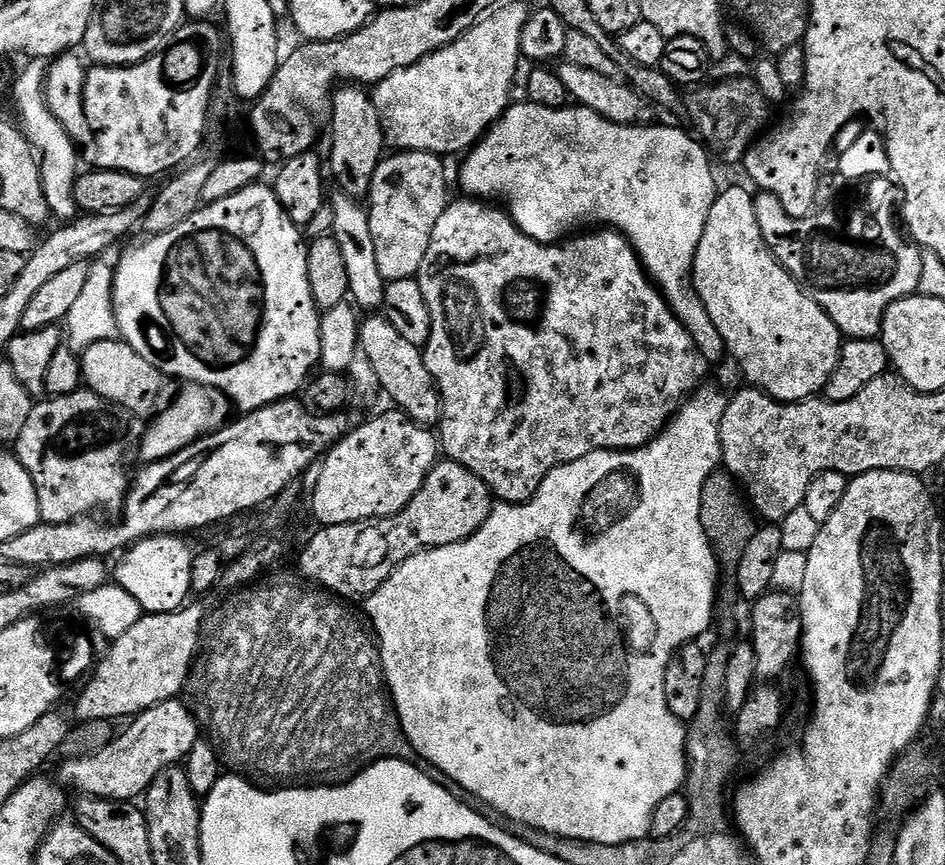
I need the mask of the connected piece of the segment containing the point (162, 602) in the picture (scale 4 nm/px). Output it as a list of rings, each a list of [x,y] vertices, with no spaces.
[[[180,534],[148,536],[131,545],[124,560],[124,577],[118,583],[138,598],[145,613],[178,612],[189,603],[194,592],[194,551]]]

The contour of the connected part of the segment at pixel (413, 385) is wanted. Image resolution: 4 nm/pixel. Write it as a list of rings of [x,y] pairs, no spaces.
[[[372,314],[372,316],[363,321],[360,325],[360,344],[366,348],[370,354],[370,362],[373,363],[374,370],[377,371],[380,379],[380,386],[383,395],[388,395],[393,400],[395,407],[407,413],[412,420],[418,424],[432,426],[440,419],[442,411],[442,401],[440,398],[440,389],[436,387],[436,382],[433,380],[430,370],[424,361],[424,353],[417,345],[410,343],[405,336],[392,324],[391,319],[387,315],[376,316],[380,314]]]

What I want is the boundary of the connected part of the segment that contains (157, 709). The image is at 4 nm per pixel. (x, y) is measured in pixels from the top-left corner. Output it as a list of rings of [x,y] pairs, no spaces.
[[[183,699],[167,700],[158,702],[158,706],[150,706],[141,712],[139,716],[131,721],[132,724],[124,733],[117,735],[106,747],[100,748],[95,754],[84,754],[79,758],[72,758],[72,761],[65,766],[64,772],[80,787],[85,793],[94,796],[105,796],[108,800],[135,801],[135,796],[143,797],[148,788],[162,774],[162,770],[175,768],[181,762],[187,761],[195,743],[201,740],[200,724],[196,716],[183,704]]]

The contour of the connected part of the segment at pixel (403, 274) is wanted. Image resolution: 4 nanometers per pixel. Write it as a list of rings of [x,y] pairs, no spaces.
[[[407,150],[397,153],[397,156],[385,155],[380,161],[366,197],[374,254],[378,254],[378,266],[385,281],[411,280],[419,273],[430,246],[430,234],[434,234],[438,218],[442,218],[450,203],[448,176],[437,153]]]

